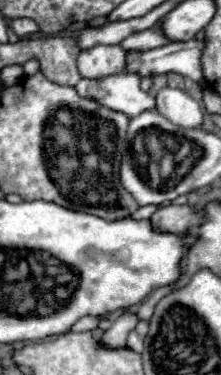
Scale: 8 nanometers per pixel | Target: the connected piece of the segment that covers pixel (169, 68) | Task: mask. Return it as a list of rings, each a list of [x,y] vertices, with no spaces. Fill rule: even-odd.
[[[202,40],[170,42],[154,50],[130,50],[126,58],[126,72],[138,74],[140,78],[152,78],[156,74],[176,72],[194,82],[202,84],[204,74],[200,68],[200,52],[204,48]]]

